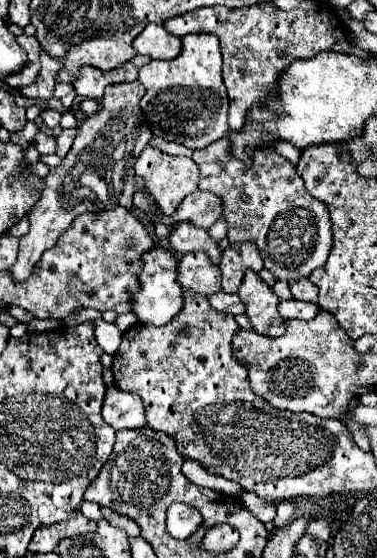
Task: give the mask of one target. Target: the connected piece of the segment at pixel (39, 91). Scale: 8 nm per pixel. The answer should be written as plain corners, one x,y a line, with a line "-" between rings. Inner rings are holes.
44,50
40,52
40,62
42,68
34,80
34,84
20,88
20,94
26,98
52,98
54,92
54,76
60,70
60,62
56,62
56,58
50,58

